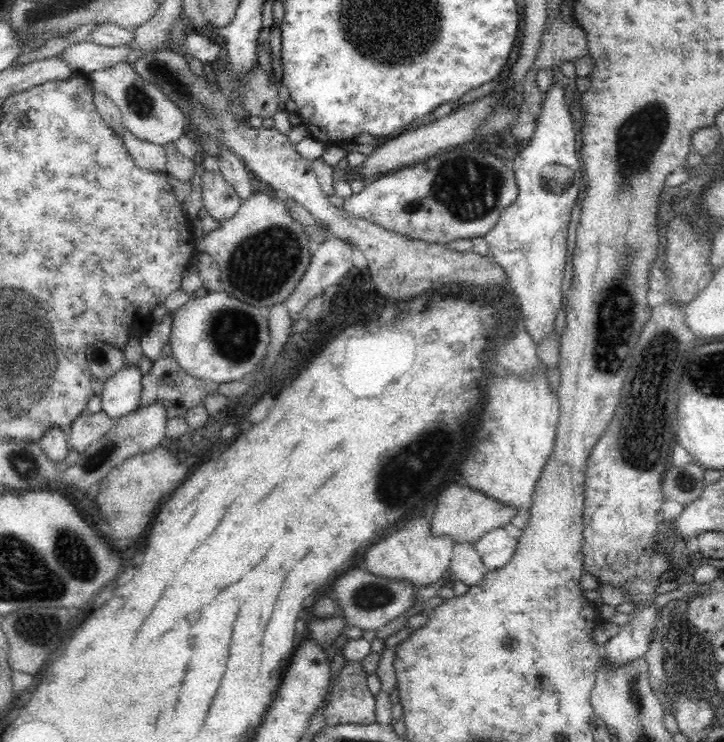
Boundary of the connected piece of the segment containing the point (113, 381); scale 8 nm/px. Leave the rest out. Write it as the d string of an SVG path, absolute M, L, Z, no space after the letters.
M123 365L104 383L101 411L113 421L134 412L140 401L142 382L143 377L138 367Z

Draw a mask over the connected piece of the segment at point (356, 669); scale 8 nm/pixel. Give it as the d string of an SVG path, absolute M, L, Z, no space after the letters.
M359 662L348 663L340 670L323 713L327 726L375 723L375 699L366 685L366 677Z

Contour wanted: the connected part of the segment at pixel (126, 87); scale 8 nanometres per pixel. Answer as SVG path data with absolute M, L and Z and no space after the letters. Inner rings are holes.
M118 64L103 71L94 71L86 74L92 89L102 93L120 109L123 116L123 125L134 137L164 146L176 142L184 130L184 115L182 111L168 97L160 91L158 85L152 85L140 79L134 73L130 64Z

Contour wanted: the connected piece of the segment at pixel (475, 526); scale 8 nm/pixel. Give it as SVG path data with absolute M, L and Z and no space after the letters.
M450 484L438 496L438 504L430 520L430 531L435 537L450 537L452 543L472 543L479 541L487 532L497 528L509 528L513 518L512 507L506 507L498 501L474 491L464 484Z

